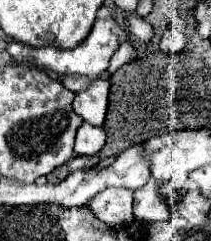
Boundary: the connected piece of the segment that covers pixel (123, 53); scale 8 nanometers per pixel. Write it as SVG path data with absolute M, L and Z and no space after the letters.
M123 41L123 43L121 43L121 47L117 49L115 57L111 59L111 65L109 65L109 69L107 69L107 71L111 71L111 73L113 73L113 71L117 71L121 65L129 63L133 55L135 55L135 47L133 47L133 43L131 43L131 41Z

